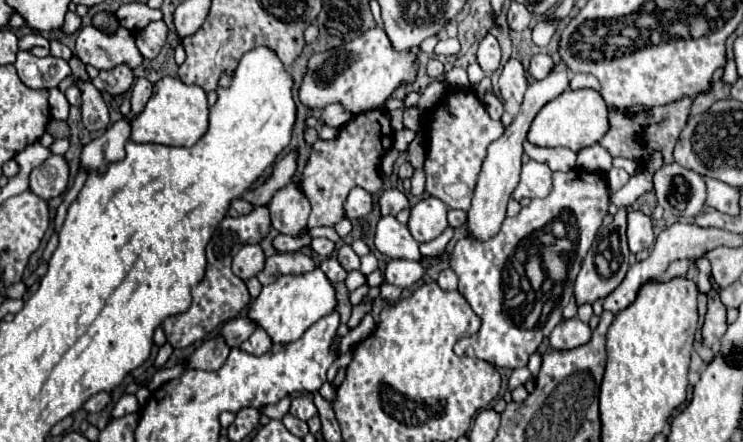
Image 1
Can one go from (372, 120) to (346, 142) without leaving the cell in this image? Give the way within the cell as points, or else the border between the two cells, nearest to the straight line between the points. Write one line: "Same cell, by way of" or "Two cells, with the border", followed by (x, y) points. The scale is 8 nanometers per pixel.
Same cell, by way of (361, 134)

